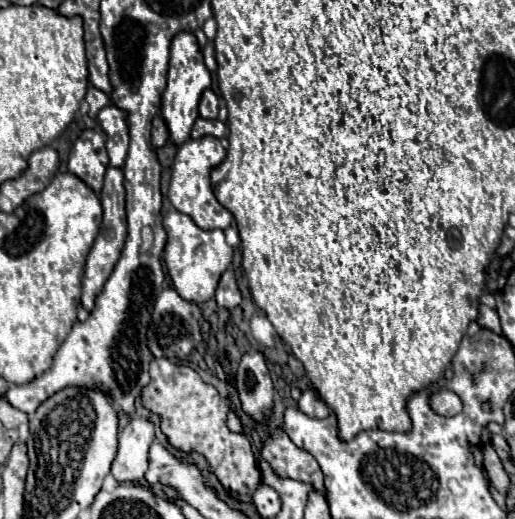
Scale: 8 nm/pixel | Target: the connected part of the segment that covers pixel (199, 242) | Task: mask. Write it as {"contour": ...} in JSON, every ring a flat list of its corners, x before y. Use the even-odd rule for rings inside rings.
{"contour":[[177,210,169,212,163,218,163,226,167,232,167,246,165,246,163,260,179,296,195,304,213,298,215,288,219,284,219,276,229,268,233,258,233,248,225,242,223,230,205,232,187,214]]}

